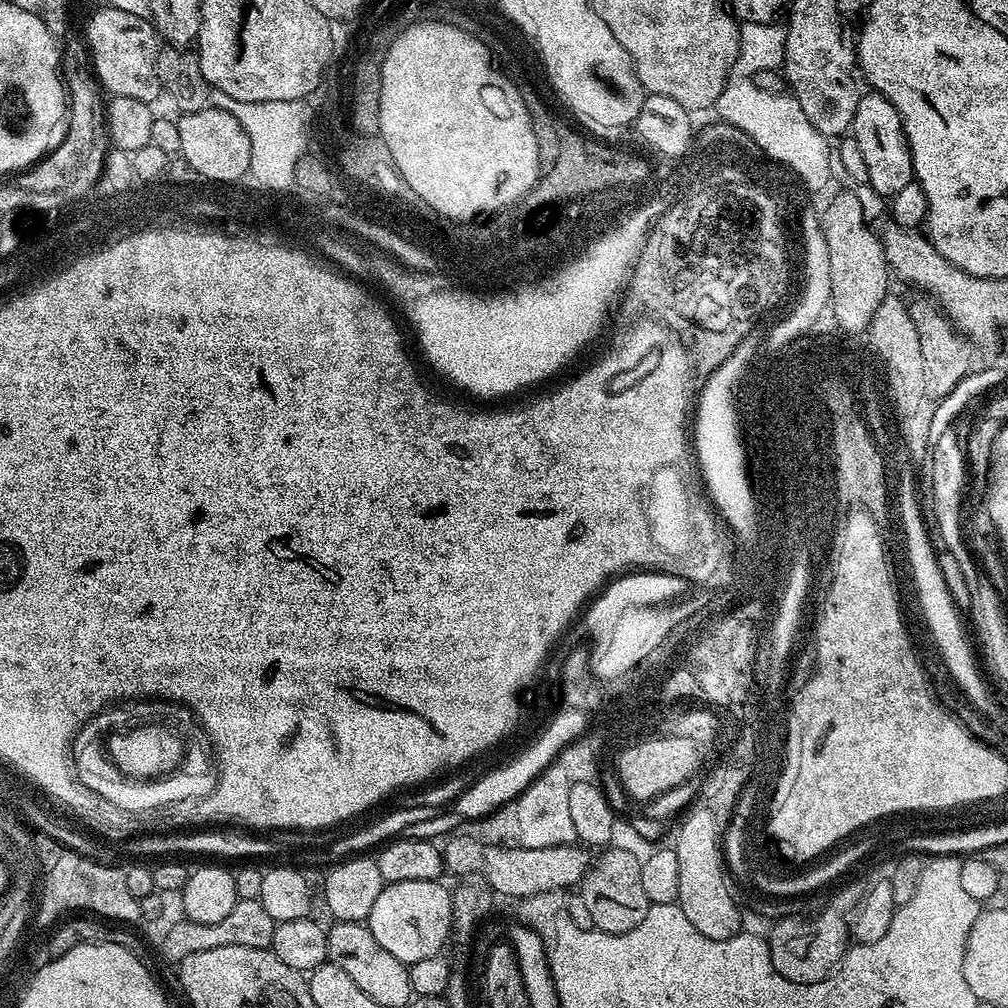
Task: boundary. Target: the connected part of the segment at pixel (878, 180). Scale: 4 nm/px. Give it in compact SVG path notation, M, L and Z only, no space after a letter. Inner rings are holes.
M874 91L861 95L850 132L858 140L859 149L862 150L863 159L866 161L869 189L873 188L880 196L893 198L914 180L908 139L900 116L887 96L881 96Z

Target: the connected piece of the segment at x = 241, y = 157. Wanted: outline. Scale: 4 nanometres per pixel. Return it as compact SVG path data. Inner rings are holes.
M209 106L202 110L198 110L194 113L183 113L179 117L179 119L176 120L176 125L178 126L178 135L182 137L182 146L180 147L179 155L181 157L184 156L184 160L186 163L189 164L190 167L193 168L194 171L197 172L200 176L205 176L205 181L208 182L214 182L210 180L240 180L243 181L245 177L247 177L249 173L249 168L251 166L250 164L250 139L248 139L246 130L243 129L243 126L240 122L238 122L237 118L234 118L234 114L226 111L221 106Z

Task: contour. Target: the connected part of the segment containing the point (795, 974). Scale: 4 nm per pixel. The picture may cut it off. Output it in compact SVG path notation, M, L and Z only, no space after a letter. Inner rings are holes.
M844 888L829 902L828 908L822 909L820 916L814 917L809 924L802 917L791 914L777 919L773 923L776 925L773 926L772 933L766 937L766 943L778 974L799 984L813 984L832 975L850 947L849 917L861 900L859 891L856 893L852 888ZM844 916L848 916L848 920Z

